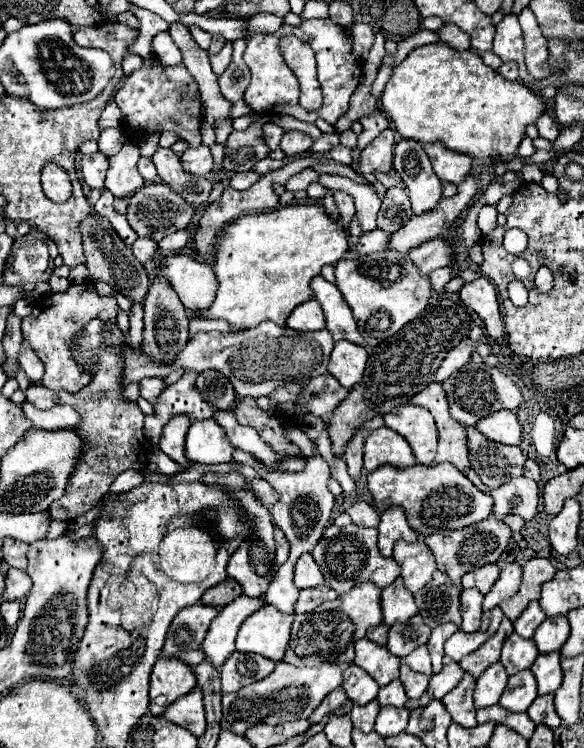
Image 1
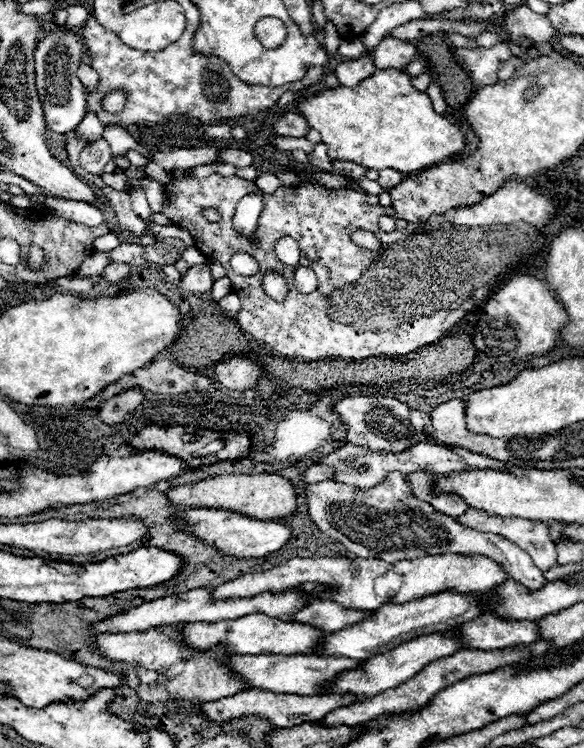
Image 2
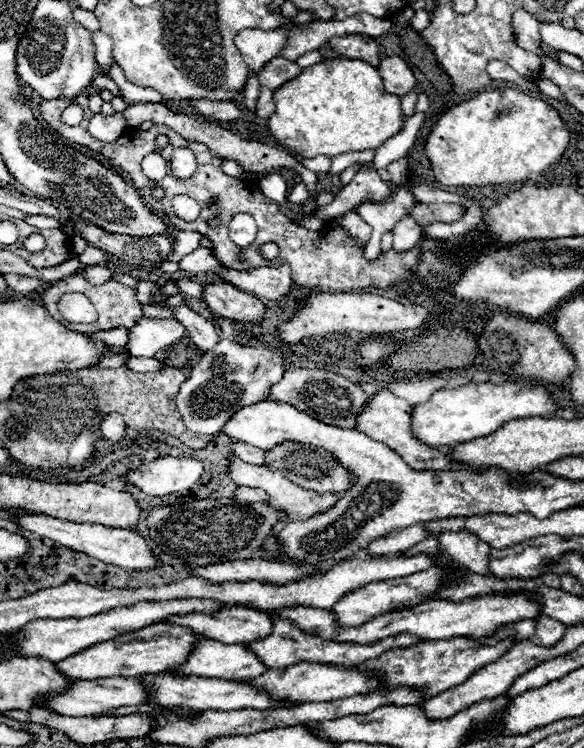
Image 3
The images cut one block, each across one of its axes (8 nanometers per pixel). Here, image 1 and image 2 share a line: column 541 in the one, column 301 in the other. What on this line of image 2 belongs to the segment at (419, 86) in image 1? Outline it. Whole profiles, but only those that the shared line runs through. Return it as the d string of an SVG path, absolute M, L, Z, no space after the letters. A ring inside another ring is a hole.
M376 70L370 78L362 80L352 88L336 86L316 92L310 98L302 98L296 104L296 110L300 116L306 118L310 128L320 132L322 142L328 146L328 154L332 160L350 160L374 170L392 168L402 174L418 172L428 166L440 164L444 158L460 152L464 146L464 136L460 128L456 124L450 124L446 118L438 116L426 92L416 90L410 84L410 76L400 70Z

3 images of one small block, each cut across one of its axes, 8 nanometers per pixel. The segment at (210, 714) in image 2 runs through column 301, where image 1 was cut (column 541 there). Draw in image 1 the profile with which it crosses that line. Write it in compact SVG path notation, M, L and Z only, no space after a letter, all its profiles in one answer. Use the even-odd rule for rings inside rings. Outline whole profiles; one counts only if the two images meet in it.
M546 694L546 696L538 696L536 702L532 702L532 706L526 712L530 716L530 720L534 720L536 724L544 724L548 728L558 728L560 726L560 718L554 710L554 694Z

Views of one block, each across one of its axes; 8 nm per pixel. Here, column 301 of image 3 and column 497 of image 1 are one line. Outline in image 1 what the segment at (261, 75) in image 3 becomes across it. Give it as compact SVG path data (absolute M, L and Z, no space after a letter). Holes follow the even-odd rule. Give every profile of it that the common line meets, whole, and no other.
M506 62L506 64L498 66L496 72L498 72L502 78L506 78L506 80L512 80L512 82L518 80L518 66L516 66L516 62Z

